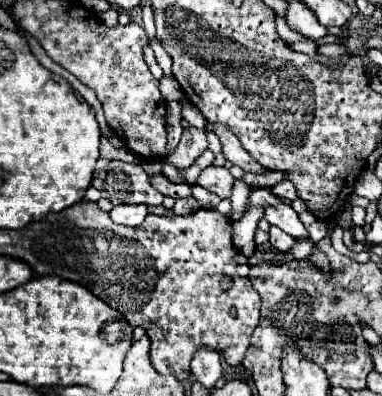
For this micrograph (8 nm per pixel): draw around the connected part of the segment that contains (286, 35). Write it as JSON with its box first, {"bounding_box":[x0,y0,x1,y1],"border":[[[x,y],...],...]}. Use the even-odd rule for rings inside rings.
{"bounding_box":[276,16,307,43],"border":[[[276,16],[276,30],[278,31],[280,37],[287,43],[294,43],[303,39],[307,39],[301,34],[292,31],[287,25],[285,19],[280,16]]]}

